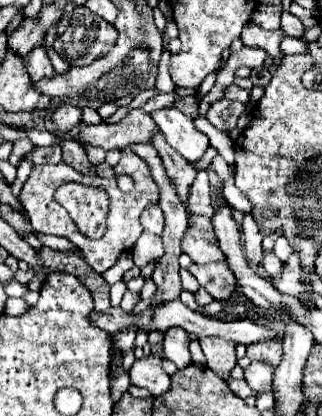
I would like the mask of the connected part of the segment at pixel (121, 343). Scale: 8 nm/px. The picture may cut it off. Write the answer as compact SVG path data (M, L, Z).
M128 329L128 331L120 331L116 337L114 337L114 347L120 349L120 351L128 351L134 347L134 337L136 337L136 331Z

